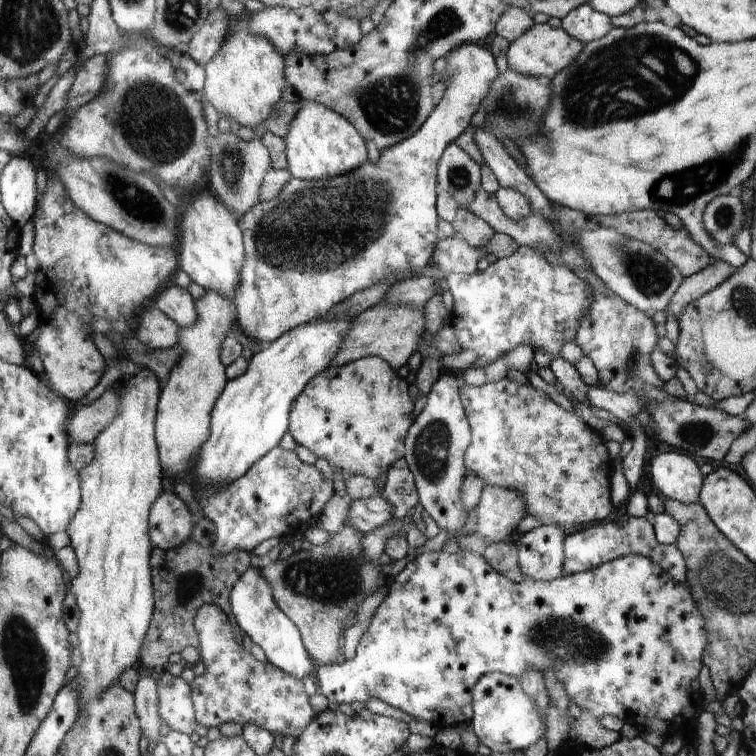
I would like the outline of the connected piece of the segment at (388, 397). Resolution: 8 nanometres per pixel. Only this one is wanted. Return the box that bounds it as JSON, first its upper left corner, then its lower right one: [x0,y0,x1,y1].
[289,357,414,481]

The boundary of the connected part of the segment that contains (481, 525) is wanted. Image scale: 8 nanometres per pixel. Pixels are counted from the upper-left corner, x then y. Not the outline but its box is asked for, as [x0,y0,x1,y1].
[477,485,529,543]

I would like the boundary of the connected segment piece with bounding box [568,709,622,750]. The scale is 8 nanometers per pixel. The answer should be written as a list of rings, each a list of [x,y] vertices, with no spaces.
[[[582,709],[580,717],[572,720],[568,738],[576,740],[579,746],[600,750],[622,738],[618,731],[602,727],[589,710]]]

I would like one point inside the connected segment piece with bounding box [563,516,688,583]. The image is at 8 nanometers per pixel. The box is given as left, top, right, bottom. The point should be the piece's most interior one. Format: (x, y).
(585, 549)

